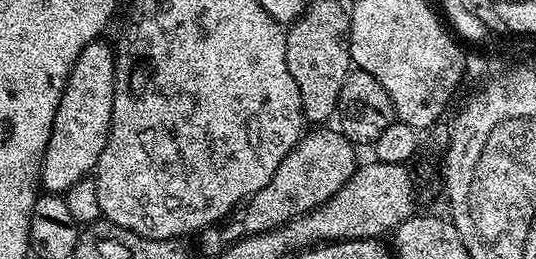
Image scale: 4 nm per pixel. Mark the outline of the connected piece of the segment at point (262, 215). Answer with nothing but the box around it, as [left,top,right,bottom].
[244,125,359,235]

